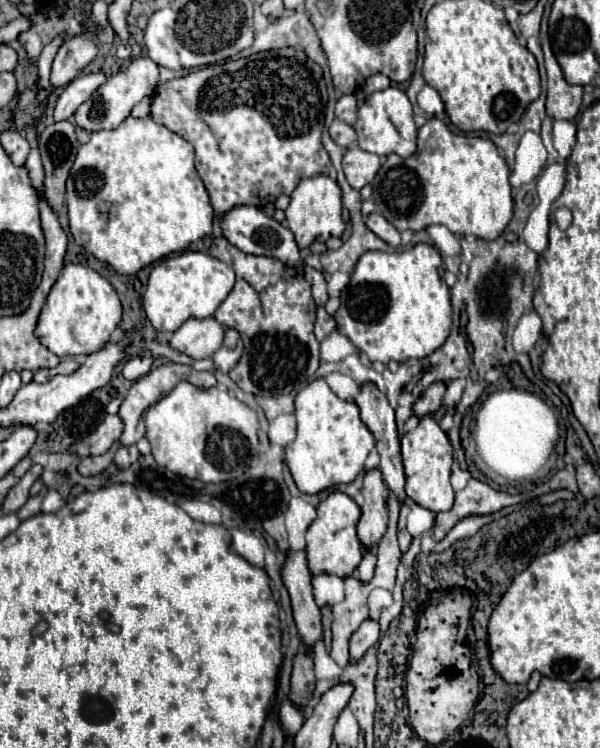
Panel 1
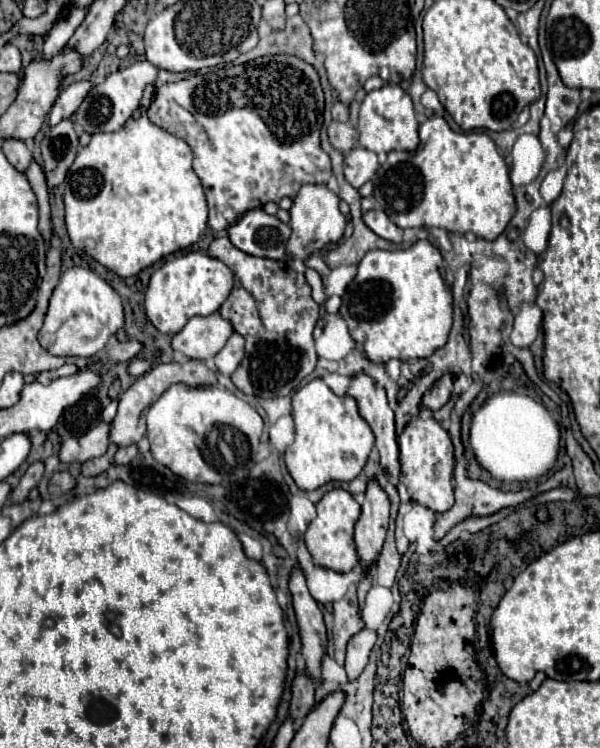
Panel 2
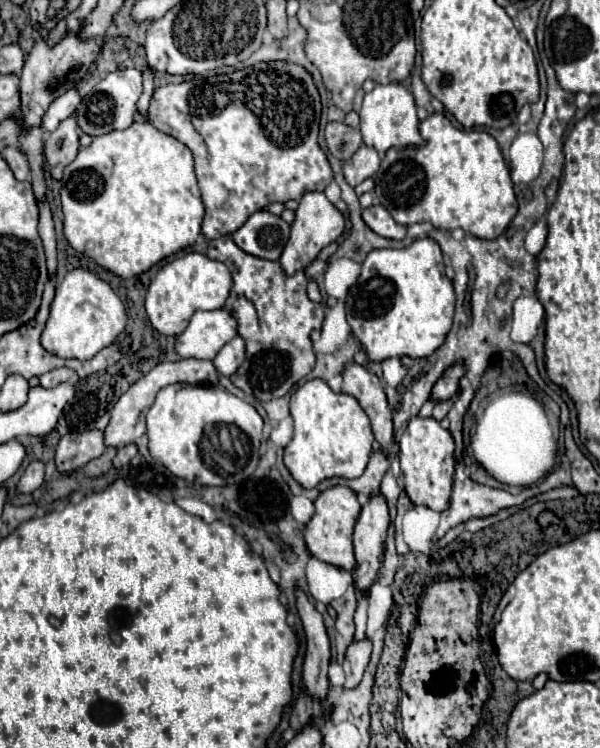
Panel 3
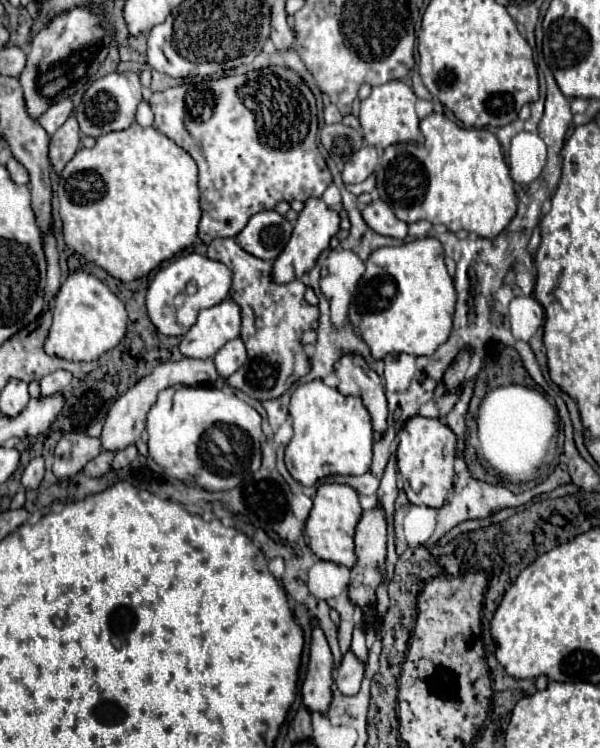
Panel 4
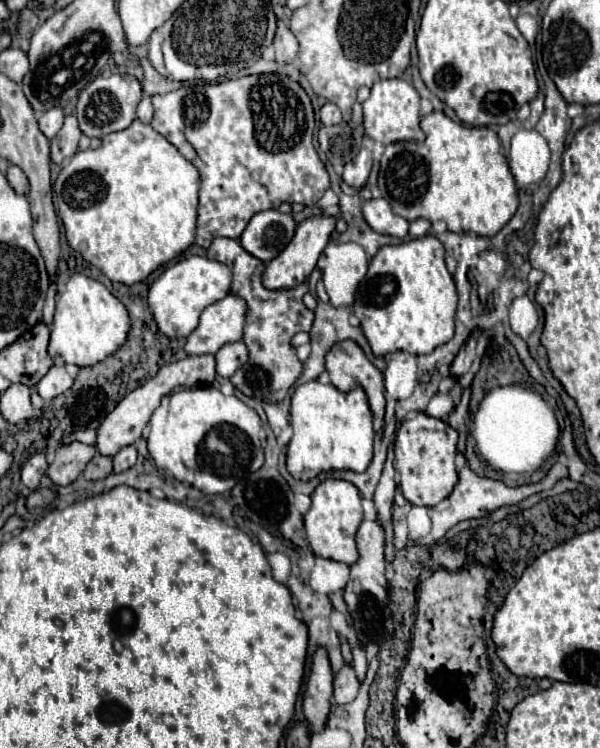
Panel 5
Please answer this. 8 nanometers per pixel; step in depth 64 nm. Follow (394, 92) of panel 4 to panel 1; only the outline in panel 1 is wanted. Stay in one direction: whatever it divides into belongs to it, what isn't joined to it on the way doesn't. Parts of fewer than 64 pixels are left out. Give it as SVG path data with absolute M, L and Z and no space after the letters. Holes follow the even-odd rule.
M386 88L380 92L370 94L364 104L358 108L358 120L354 124L354 130L358 134L358 146L366 152L388 156L410 156L416 152L416 124L414 124L414 112L408 96L400 88Z

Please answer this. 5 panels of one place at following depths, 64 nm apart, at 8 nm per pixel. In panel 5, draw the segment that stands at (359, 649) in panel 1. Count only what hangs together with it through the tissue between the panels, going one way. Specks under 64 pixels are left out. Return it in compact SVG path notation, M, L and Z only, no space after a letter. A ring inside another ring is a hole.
M344 666L336 676L334 676L334 704L348 704L356 698L358 694L358 680L354 676L354 668L352 666Z

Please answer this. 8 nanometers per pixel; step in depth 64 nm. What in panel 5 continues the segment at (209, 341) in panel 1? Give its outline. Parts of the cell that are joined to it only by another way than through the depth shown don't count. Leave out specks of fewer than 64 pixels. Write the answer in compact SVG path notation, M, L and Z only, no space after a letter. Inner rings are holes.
M228 294L226 298L210 304L202 312L198 328L188 336L184 350L190 356L216 354L222 346L242 340L246 310L246 302L236 294Z

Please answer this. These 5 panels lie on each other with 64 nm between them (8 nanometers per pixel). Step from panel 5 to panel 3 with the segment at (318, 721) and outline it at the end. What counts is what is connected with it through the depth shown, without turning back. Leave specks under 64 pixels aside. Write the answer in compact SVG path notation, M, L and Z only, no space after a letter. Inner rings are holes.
M296 590L298 612L306 630L306 658L304 658L304 688L312 700L322 700L328 694L328 664L330 664L330 640L320 612L310 600Z

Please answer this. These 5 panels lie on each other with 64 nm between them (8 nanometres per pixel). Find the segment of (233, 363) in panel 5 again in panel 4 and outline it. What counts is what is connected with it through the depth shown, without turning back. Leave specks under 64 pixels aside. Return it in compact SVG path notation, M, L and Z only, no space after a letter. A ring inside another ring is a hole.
M240 338L226 342L214 356L216 370L222 378L228 378L230 374L234 374L244 362L246 362L246 348Z

